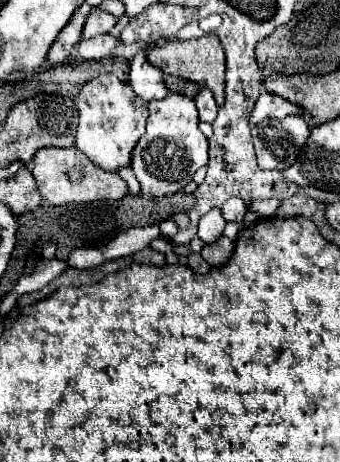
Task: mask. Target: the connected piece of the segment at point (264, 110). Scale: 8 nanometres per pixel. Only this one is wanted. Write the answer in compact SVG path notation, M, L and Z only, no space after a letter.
M261 91L259 99L255 103L253 115L251 115L251 125L261 123L263 119L283 119L287 115L303 115L303 113L305 111L297 103L291 103L291 101L283 99L281 95Z

